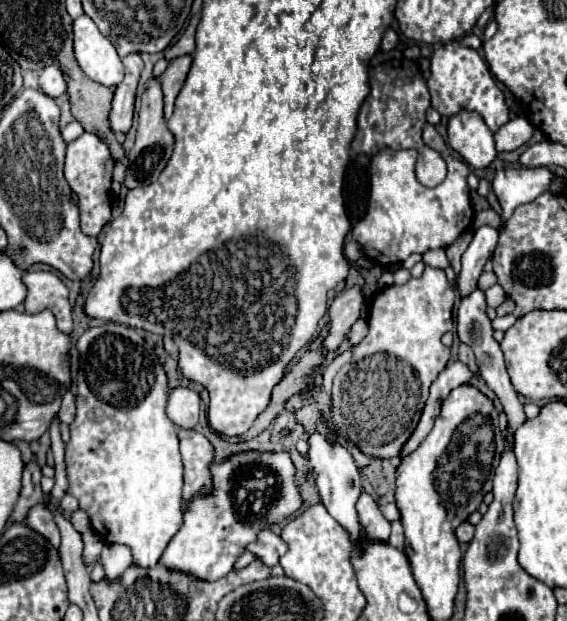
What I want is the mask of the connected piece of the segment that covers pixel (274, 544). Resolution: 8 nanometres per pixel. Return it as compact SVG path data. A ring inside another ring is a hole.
M263 529L259 533L259 539L255 543L251 543L247 549L253 551L257 555L257 559L261 559L269 567L273 567L287 553L287 543L271 529Z

